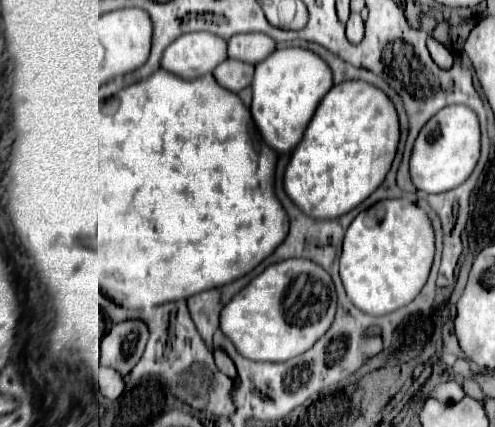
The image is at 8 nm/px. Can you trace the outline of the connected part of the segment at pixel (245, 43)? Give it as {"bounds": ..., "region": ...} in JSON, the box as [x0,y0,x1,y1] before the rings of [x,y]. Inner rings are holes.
{"bounds":[227,33,275,63],"region":[[[239,33],[227,41],[227,55],[245,63],[259,63],[275,51],[275,41],[265,33]]]}

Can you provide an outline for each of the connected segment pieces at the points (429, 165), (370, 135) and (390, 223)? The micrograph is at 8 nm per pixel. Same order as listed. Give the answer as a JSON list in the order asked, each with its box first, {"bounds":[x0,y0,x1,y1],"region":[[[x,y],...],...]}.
[{"bounds":[409,105,479,193],"region":[[[451,105],[435,113],[419,131],[411,151],[409,175],[413,185],[425,193],[443,193],[459,187],[477,165],[479,137],[479,121],[469,107]]]},{"bounds":[283,81,399,219],"region":[[[365,81],[333,85],[321,99],[283,175],[289,199],[313,219],[335,219],[365,201],[385,179],[399,143],[399,119],[391,99]]]},{"bounds":[339,199,435,315],"region":[[[385,199],[361,211],[349,225],[339,259],[347,297],[367,315],[387,315],[411,303],[423,289],[435,253],[435,235],[423,209],[407,199]]]}]

